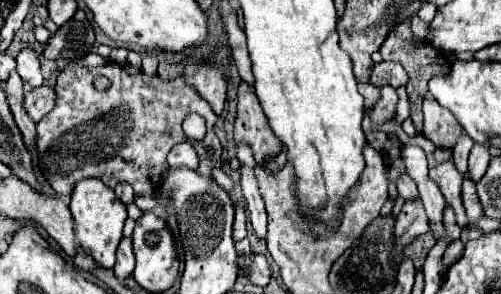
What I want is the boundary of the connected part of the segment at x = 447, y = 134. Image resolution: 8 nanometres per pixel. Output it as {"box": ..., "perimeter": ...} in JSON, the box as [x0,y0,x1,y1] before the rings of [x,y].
{"box":[423,94,463,148],"perimeter":[[[427,94],[423,100],[423,114],[425,114],[425,126],[423,136],[429,138],[437,148],[455,148],[459,136],[463,134],[461,124],[455,120],[455,116],[437,104],[437,100]]]}

